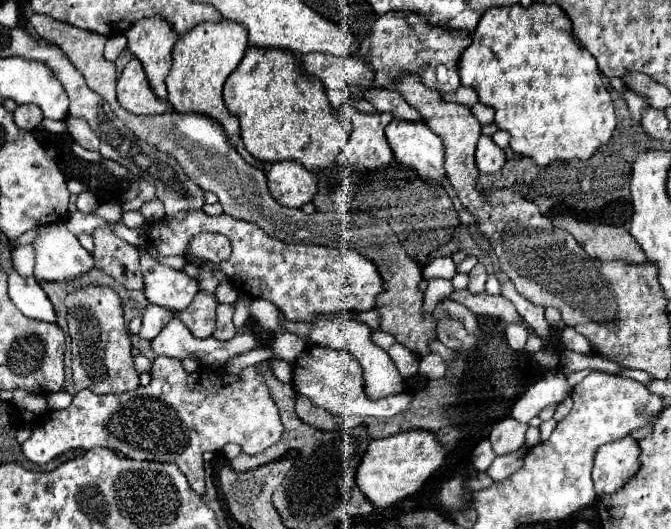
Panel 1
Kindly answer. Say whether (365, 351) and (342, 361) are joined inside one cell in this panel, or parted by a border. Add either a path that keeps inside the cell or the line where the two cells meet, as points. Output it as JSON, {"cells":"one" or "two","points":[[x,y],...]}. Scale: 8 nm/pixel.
{"cells":"two","points":[[307,345],[321,345],[322,347],[331,347],[353,353],[353,356],[356,356],[360,365],[362,365],[365,392],[368,394]]}

